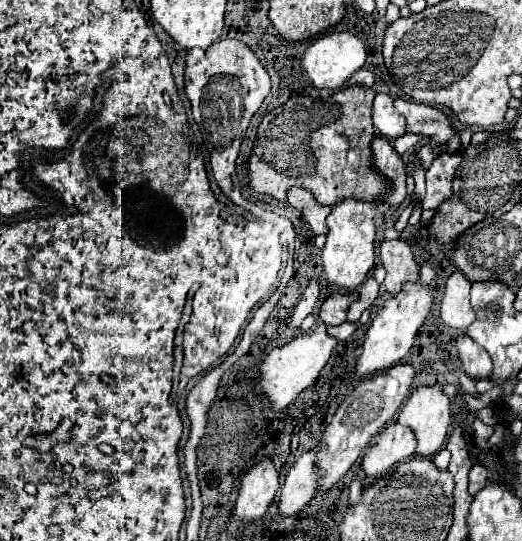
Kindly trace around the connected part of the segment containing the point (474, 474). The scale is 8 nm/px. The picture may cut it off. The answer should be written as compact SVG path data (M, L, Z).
M475 464L469 472L469 494L475 496L487 484L487 470L481 464Z

